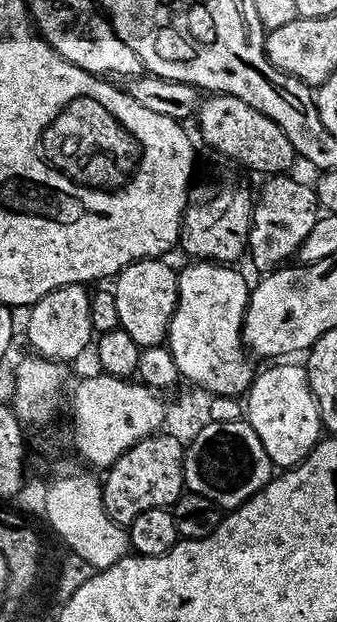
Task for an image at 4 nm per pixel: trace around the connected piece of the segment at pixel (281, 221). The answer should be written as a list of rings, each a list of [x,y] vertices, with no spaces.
[[[291,173],[265,177],[260,194],[258,190],[252,208],[247,253],[250,258],[252,254],[252,266],[259,272],[281,269],[289,260],[295,259],[300,253],[300,245],[306,236],[310,236],[310,228],[314,228],[316,223],[318,203],[315,189],[292,177]]]

